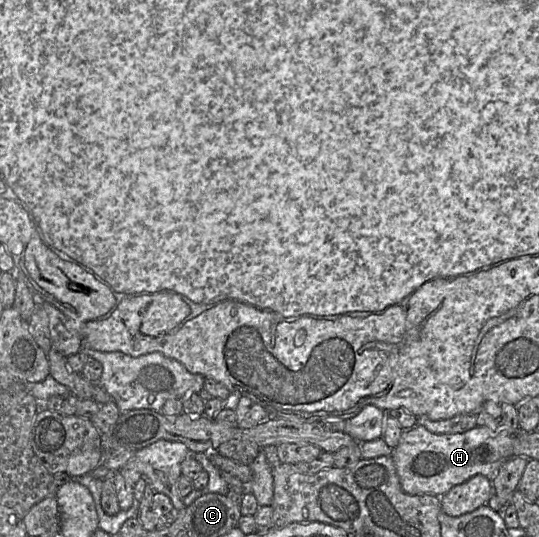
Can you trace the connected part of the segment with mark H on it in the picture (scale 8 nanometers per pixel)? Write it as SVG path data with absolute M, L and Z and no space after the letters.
M416 424L410 429L403 429L398 445L392 449L391 457L404 492L441 497L453 486L477 474L493 477L498 468L513 457L515 435L496 433L481 426L463 433L436 434Z

